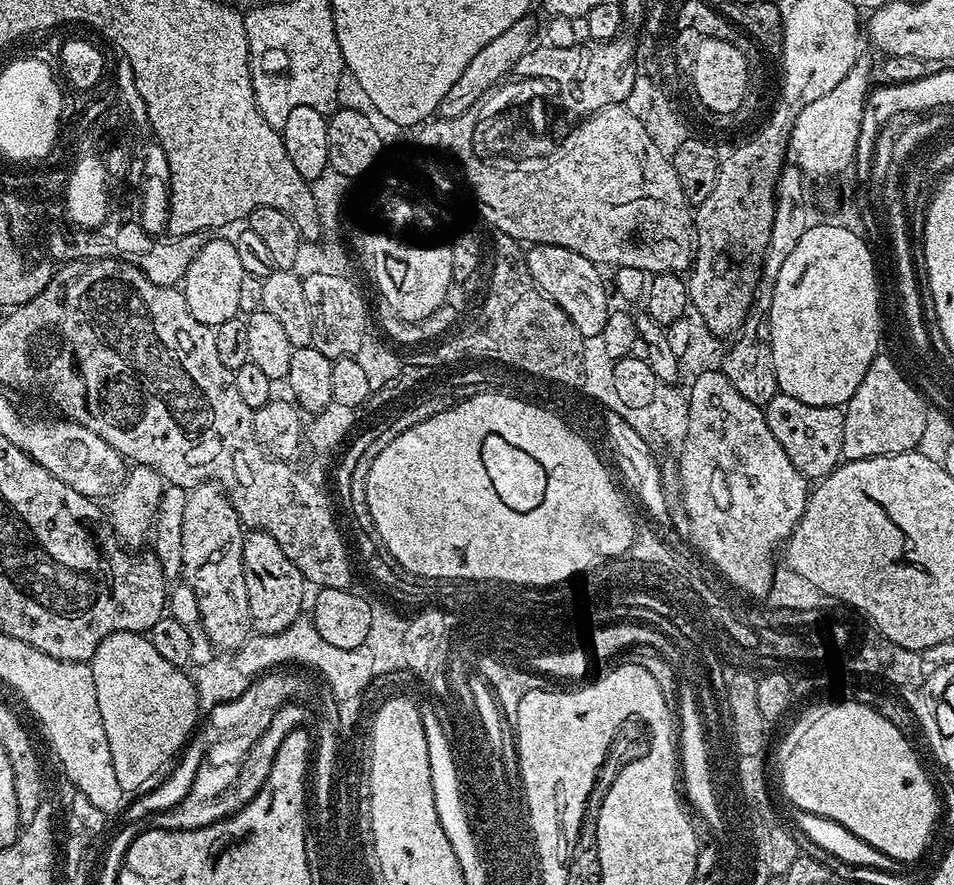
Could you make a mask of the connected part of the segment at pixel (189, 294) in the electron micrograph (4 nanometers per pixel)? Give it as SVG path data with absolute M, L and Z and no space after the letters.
M209 238L202 250L198 250L198 258L190 262L182 281L182 291L186 306L190 306L190 314L194 314L200 324L215 326L235 320L241 315L240 299L244 296L244 283L246 277L235 243L231 239Z

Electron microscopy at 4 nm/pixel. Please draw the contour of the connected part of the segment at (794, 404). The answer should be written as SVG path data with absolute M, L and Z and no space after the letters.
M782 391L763 406L766 426L770 426L770 434L778 438L778 446L786 450L786 458L790 458L798 471L809 481L819 482L841 463L842 426L844 425L844 408L830 406L806 406L806 402L798 402L798 398L790 398Z

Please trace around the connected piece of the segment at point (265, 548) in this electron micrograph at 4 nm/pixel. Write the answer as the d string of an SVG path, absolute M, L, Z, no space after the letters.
M255 529L245 535L243 544L243 572L249 599L253 629L259 635L274 636L284 632L301 617L307 580L294 562L270 535Z

